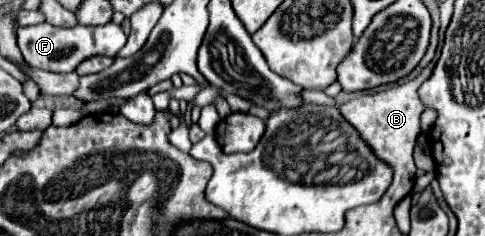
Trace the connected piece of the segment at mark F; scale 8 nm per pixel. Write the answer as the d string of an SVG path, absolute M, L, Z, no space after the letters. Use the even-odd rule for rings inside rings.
M48 22L36 26L18 28L18 48L24 60L32 68L48 70L48 72L74 72L76 66L90 56L110 56L114 58L118 50L126 44L126 34L118 24L104 26L74 26L74 28L58 28Z

